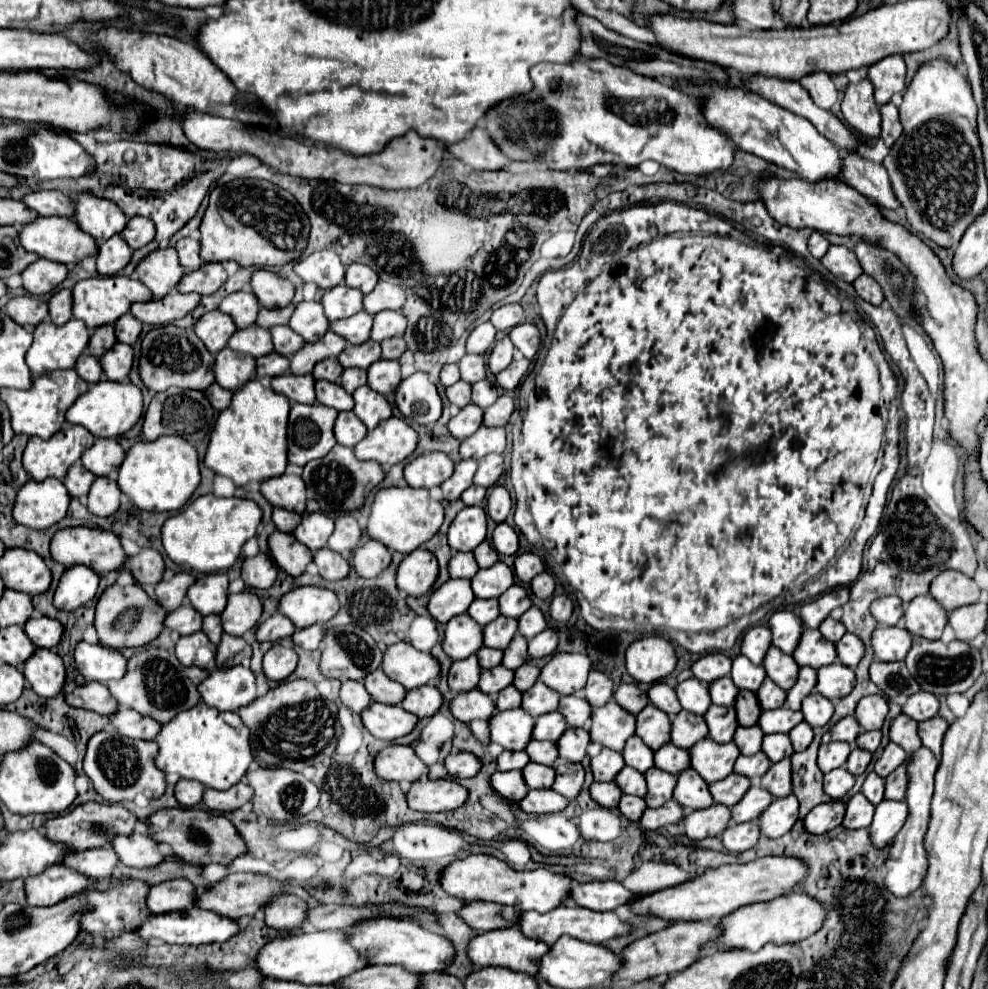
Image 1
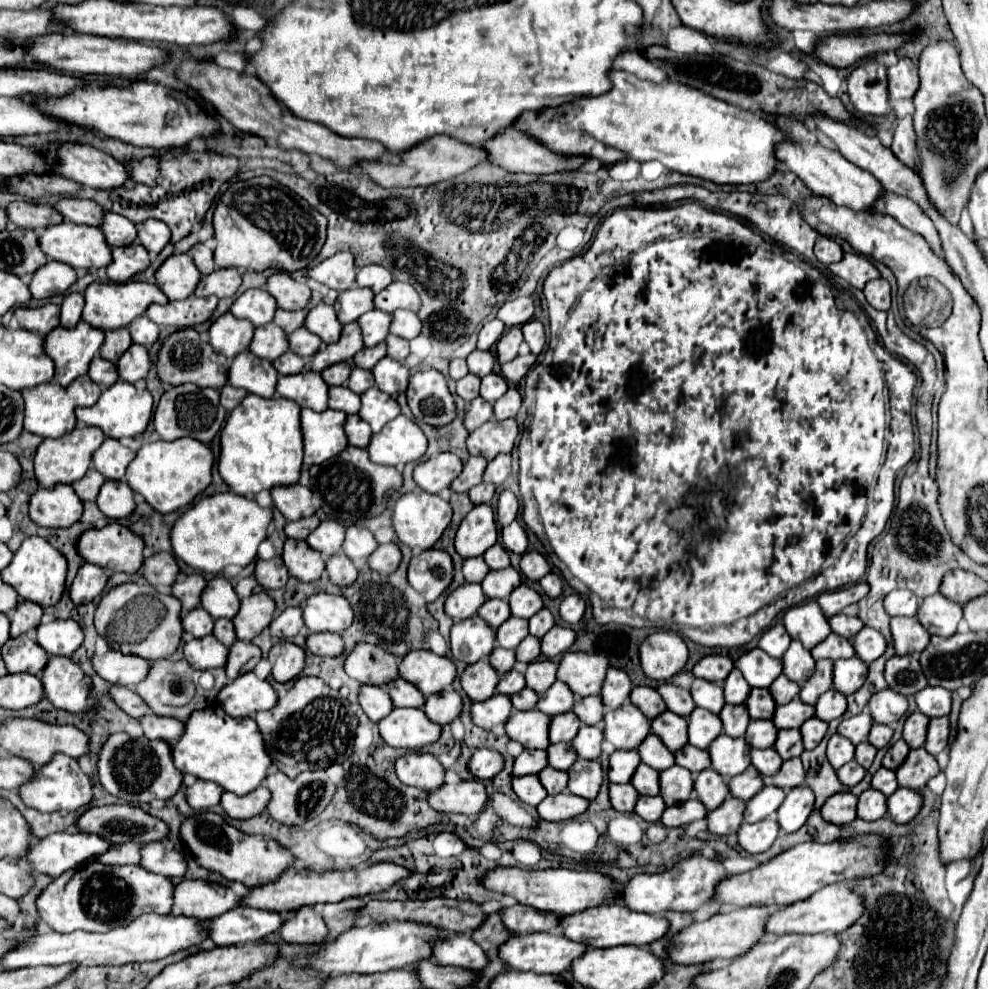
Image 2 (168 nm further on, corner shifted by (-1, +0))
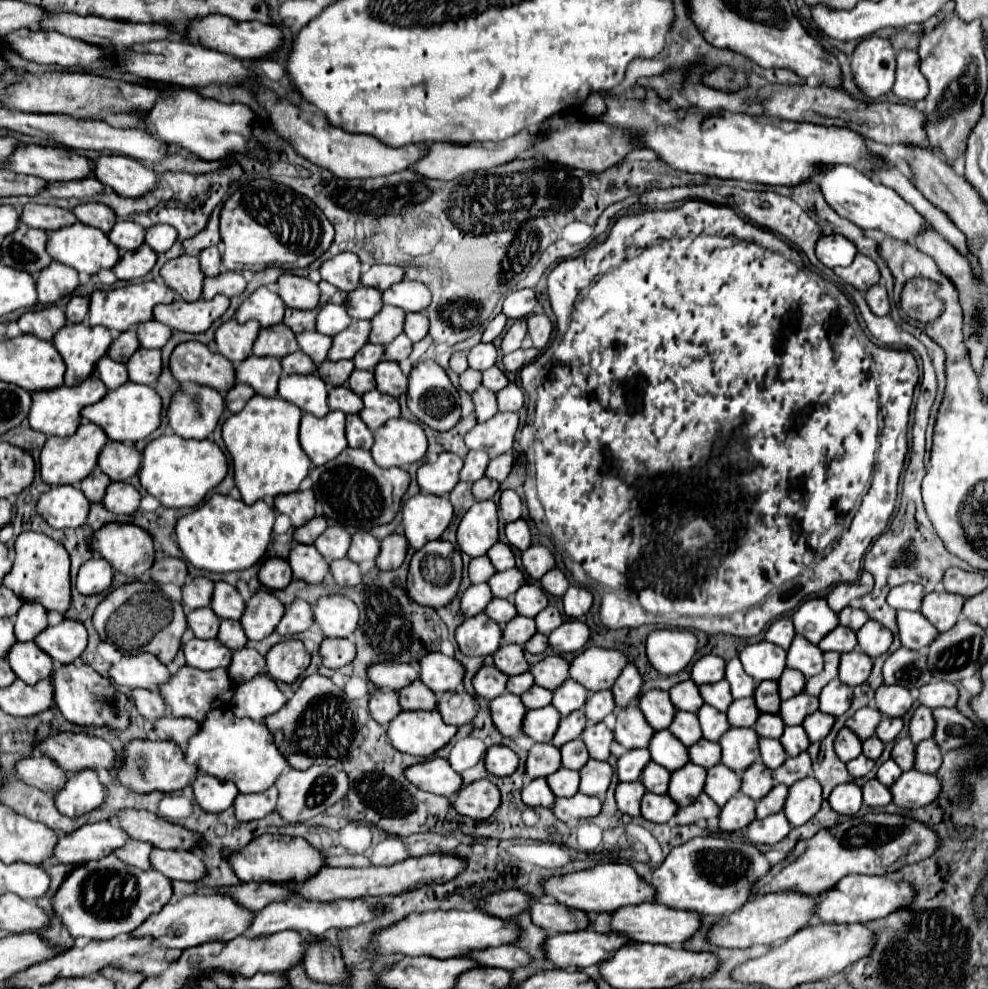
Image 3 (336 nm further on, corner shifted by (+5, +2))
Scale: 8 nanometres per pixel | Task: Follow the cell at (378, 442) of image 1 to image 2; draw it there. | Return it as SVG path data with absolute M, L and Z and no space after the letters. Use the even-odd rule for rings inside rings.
M396 416L378 434L372 434L368 454L374 464L400 466L418 460L426 452L426 436L416 422Z

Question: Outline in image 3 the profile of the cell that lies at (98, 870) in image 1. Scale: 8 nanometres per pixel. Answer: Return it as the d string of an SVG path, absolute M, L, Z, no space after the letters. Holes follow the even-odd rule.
M130 840L130 842L126 842L126 846L122 846L122 850L114 852L114 854L118 854L130 866L136 866L140 870L152 870L152 864L150 864L152 848L154 846L150 846L148 842Z

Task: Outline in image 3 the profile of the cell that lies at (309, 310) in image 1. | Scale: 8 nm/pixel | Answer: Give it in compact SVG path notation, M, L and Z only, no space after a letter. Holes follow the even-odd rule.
M326 304L318 312L316 330L320 334L326 334L326 336L336 336L342 330L346 330L350 326L350 322L352 322L352 318L348 316L348 310L346 310L344 304L342 306L338 306L338 304Z

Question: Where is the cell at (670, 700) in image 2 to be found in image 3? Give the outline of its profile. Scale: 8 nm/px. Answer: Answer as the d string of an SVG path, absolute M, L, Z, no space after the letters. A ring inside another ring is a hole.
M692 680L676 684L670 690L670 698L678 710L686 710L686 712L698 712L700 706L704 704L700 690L698 690L698 684Z

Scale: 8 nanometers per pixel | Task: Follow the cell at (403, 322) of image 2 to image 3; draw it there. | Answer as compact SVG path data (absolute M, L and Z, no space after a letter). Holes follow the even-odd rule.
M410 312L406 314L406 330L404 334L412 340L412 342L420 342L426 334L428 334L428 318L422 312Z

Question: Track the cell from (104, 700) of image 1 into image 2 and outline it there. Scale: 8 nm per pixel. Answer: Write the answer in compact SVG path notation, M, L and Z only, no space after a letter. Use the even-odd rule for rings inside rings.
M110 686L108 690L110 698L116 702L116 706L126 712L132 718L140 718L148 712L148 706L144 704L144 700L140 700L140 696L136 696L136 692L132 692L130 688L124 686Z

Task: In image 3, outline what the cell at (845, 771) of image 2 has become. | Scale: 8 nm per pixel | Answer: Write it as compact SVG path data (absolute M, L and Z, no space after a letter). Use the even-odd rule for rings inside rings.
M860 754L858 758L854 758L852 762L848 762L846 766L848 766L848 770L850 770L850 774L854 776L854 778L862 778L862 776L866 776L872 768L874 768L874 760L870 760L870 758L866 758L864 754Z

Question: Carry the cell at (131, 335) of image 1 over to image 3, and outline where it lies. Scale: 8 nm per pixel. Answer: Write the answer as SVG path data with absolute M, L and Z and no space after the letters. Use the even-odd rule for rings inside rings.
M142 322L142 326L136 328L138 340L144 348L164 348L164 344L170 340L172 330L162 322Z

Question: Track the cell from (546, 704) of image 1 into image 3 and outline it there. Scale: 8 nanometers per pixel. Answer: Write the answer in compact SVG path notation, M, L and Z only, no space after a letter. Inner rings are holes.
M568 678L558 690L554 690L552 706L562 716L568 716L574 710L580 710L586 704L586 700L588 700L588 690L582 684L578 684L572 678Z

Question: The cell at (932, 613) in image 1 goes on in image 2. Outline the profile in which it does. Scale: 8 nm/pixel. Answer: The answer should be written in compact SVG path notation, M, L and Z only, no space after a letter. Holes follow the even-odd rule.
M940 594L926 596L918 608L920 624L936 636L948 638L956 632L956 626L962 618L962 604L952 604Z

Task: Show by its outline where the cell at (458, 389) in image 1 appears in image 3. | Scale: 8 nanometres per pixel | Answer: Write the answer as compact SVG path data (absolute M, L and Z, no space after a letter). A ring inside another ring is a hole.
M468 368L466 372L460 374L460 388L466 392L474 392L482 384L482 372Z

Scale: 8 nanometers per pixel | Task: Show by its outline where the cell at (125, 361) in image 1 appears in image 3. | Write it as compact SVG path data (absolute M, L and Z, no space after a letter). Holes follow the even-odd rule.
M138 348L138 354L134 354L134 358L130 358L128 366L128 374L130 380L136 384L154 384L162 372L162 358L160 358L160 350L146 350L146 348Z

